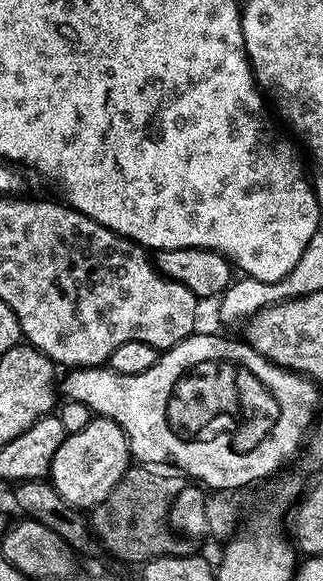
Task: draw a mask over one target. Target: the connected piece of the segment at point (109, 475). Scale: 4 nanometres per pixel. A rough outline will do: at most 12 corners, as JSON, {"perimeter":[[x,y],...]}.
{"perimeter":[[96,416],[54,452],[50,481],[88,512],[129,465],[114,420]]}

